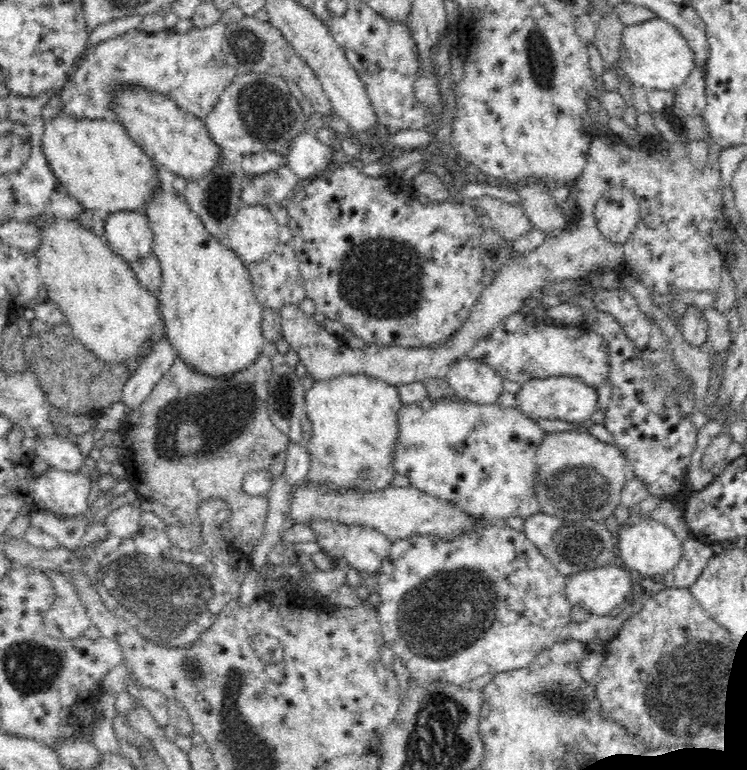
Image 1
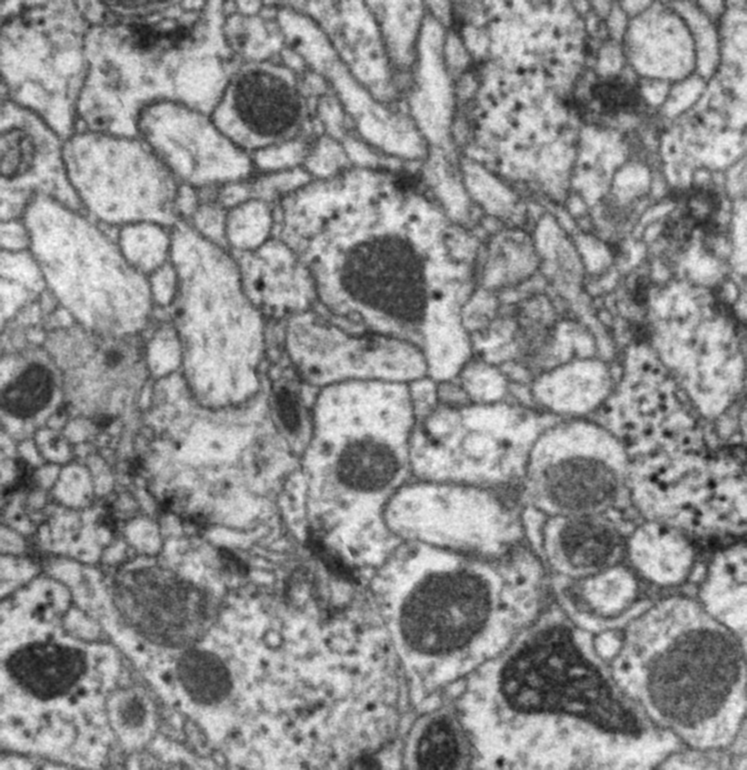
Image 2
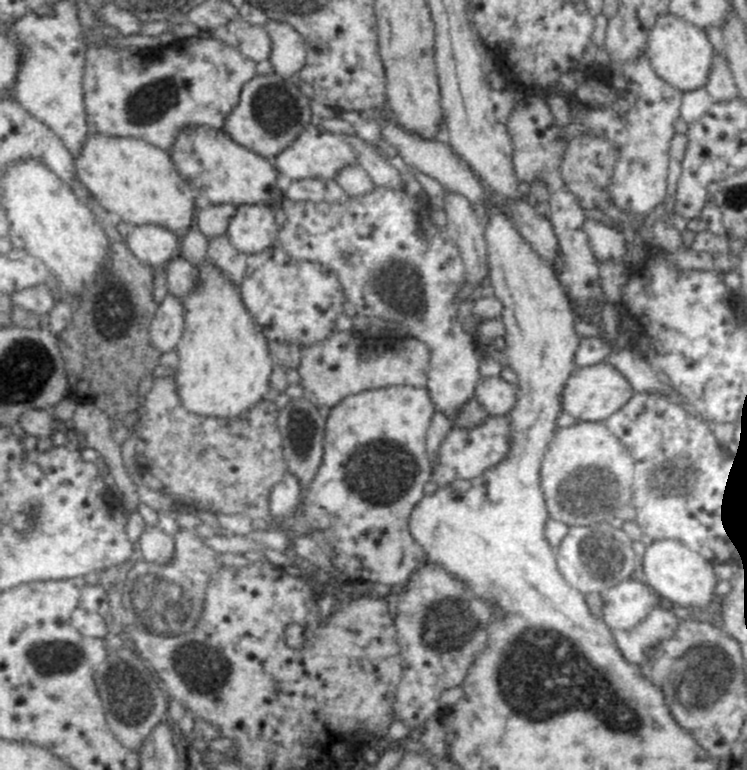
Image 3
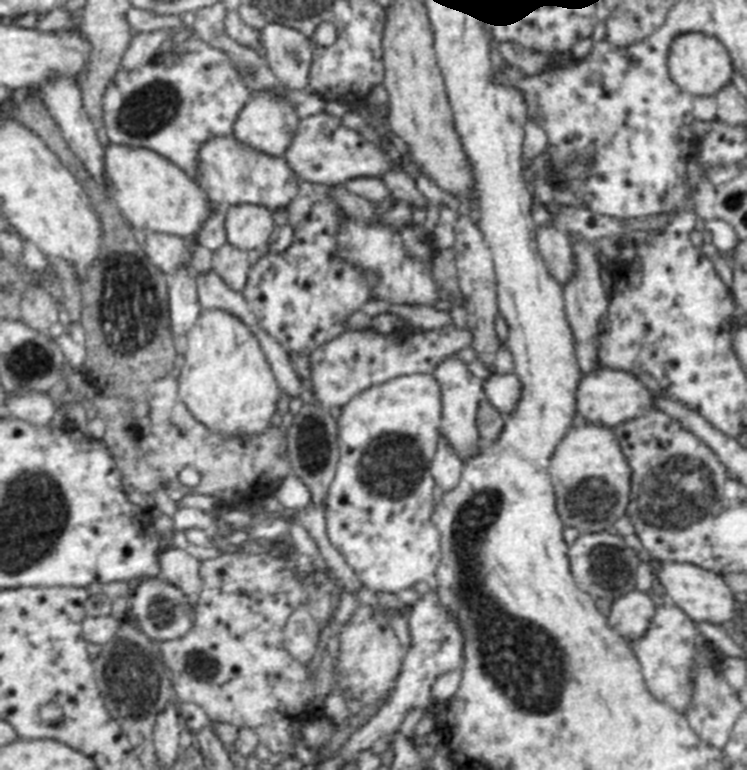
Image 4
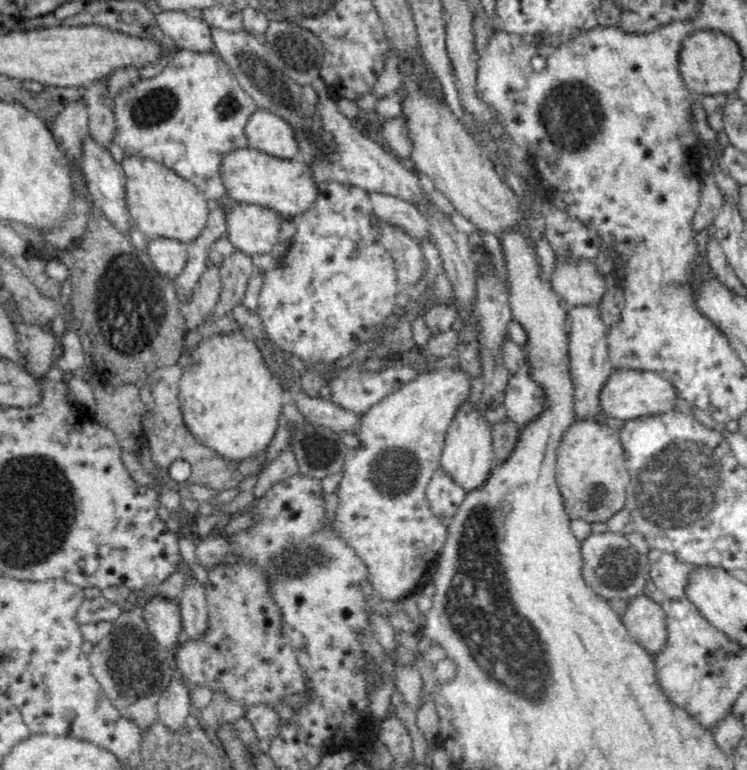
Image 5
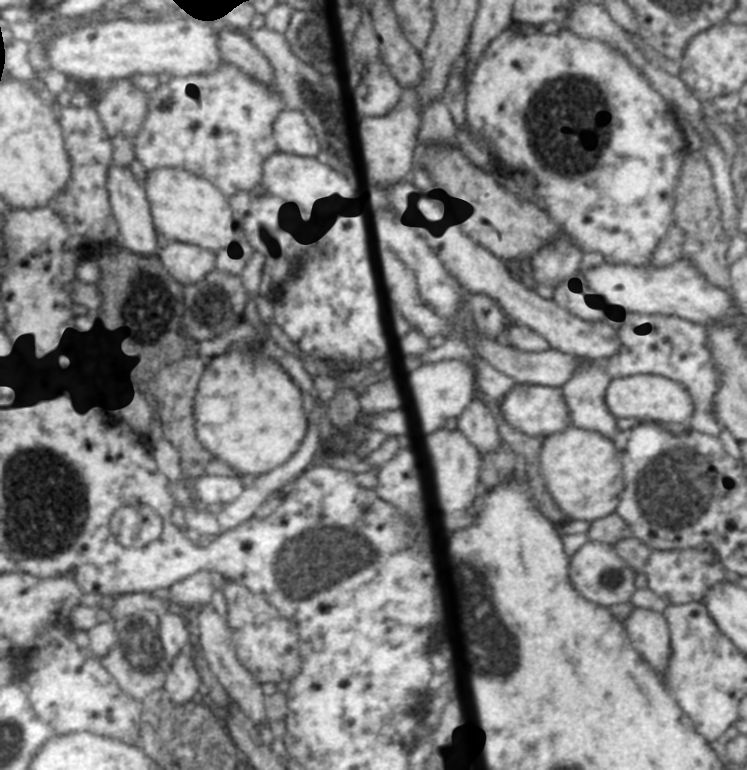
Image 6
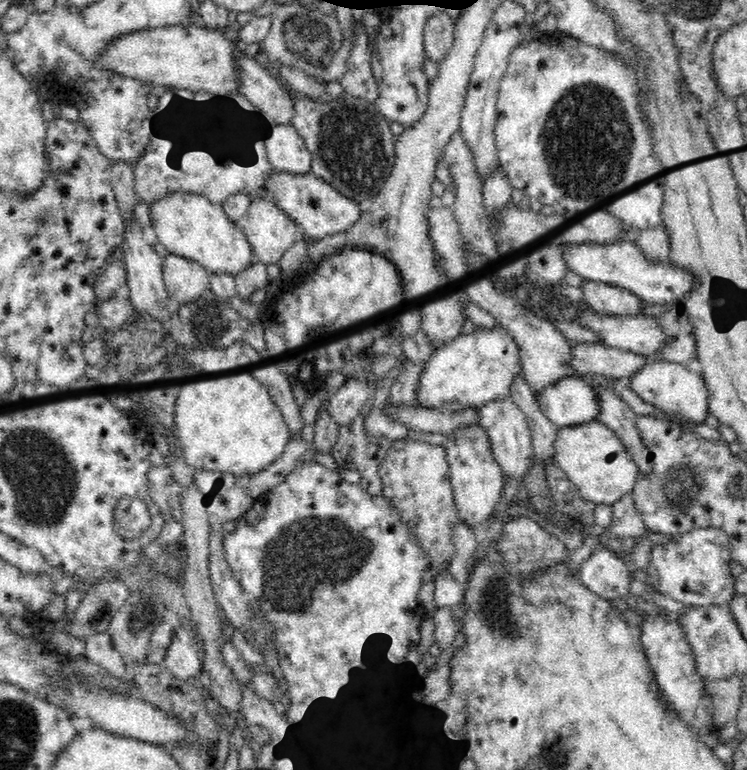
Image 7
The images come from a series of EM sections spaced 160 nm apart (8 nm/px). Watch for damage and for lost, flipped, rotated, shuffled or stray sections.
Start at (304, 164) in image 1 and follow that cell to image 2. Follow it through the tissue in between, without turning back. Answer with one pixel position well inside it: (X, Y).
(328, 158)

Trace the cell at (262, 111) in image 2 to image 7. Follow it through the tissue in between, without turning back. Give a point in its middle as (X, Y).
(287, 152)

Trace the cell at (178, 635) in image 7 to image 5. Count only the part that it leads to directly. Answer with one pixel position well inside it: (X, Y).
(174, 706)

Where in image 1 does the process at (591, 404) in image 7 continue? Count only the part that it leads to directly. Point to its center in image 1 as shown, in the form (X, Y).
(471, 381)

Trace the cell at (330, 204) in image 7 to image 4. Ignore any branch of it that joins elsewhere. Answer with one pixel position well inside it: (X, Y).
(230, 173)

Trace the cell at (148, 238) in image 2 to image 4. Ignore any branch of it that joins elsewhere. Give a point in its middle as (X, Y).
(168, 251)

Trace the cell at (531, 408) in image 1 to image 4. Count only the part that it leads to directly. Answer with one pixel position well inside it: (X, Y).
(609, 396)

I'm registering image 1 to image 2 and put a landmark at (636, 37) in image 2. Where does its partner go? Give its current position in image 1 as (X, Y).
(640, 44)

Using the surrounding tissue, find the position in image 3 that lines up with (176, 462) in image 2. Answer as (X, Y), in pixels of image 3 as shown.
(172, 455)

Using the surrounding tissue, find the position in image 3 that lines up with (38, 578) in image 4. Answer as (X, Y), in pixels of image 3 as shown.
(36, 576)

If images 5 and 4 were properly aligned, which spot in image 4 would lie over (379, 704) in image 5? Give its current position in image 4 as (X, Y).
(376, 703)

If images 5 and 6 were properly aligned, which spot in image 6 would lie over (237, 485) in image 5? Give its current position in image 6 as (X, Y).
(252, 482)

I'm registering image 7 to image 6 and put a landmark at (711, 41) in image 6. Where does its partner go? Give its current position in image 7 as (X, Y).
(720, 45)

